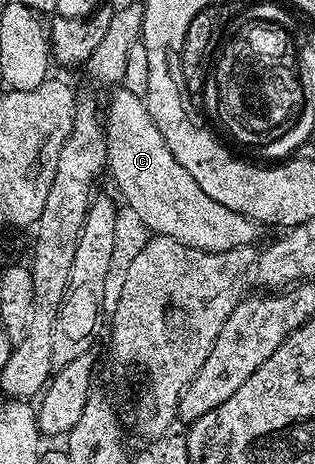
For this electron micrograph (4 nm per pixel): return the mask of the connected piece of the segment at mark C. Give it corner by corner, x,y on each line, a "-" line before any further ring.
116,89
112,100
108,103
108,111
103,112
104,136
106,137
106,153
108,154
107,174
112,174
124,203
140,218
144,227
149,227
152,235
165,235
174,237
174,241
182,241
182,245
190,245
194,249
203,251
225,251
239,247
253,246
257,241
256,231
258,225
248,216
238,213
234,209
226,209
214,197
206,197
202,193
202,185
174,161
174,153
166,145
166,137
158,133
158,125
154,125
154,117
150,117
148,106
141,96
123,89

